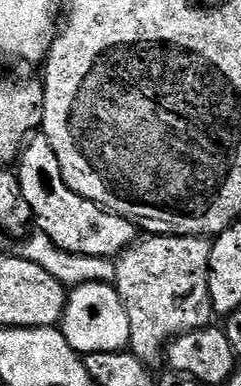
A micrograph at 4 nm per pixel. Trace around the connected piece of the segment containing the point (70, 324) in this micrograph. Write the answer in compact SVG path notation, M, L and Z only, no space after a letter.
M86 283L74 288L67 297L61 330L72 349L83 357L121 351L131 341L129 313L125 313L123 298L110 283Z

